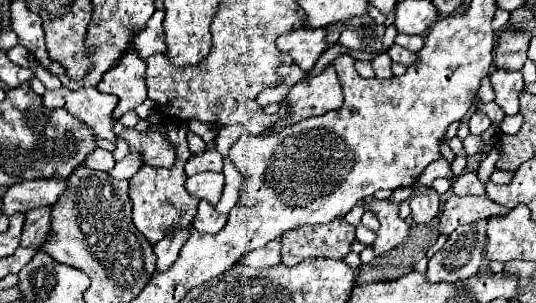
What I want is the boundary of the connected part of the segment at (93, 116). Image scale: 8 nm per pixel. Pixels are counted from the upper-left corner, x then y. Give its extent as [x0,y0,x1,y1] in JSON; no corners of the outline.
[44,88,118,140]

